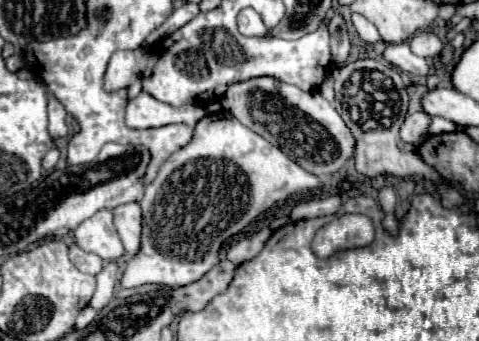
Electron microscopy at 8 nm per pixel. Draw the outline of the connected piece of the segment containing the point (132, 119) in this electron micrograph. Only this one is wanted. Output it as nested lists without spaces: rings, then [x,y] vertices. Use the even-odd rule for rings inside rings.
[[[139,93],[135,99],[127,103],[125,123],[131,129],[163,127],[171,123],[185,123],[189,127],[195,127],[197,121],[201,121],[203,117],[205,113],[197,105],[173,107],[173,105],[165,105],[163,101],[157,101],[149,93]]]

